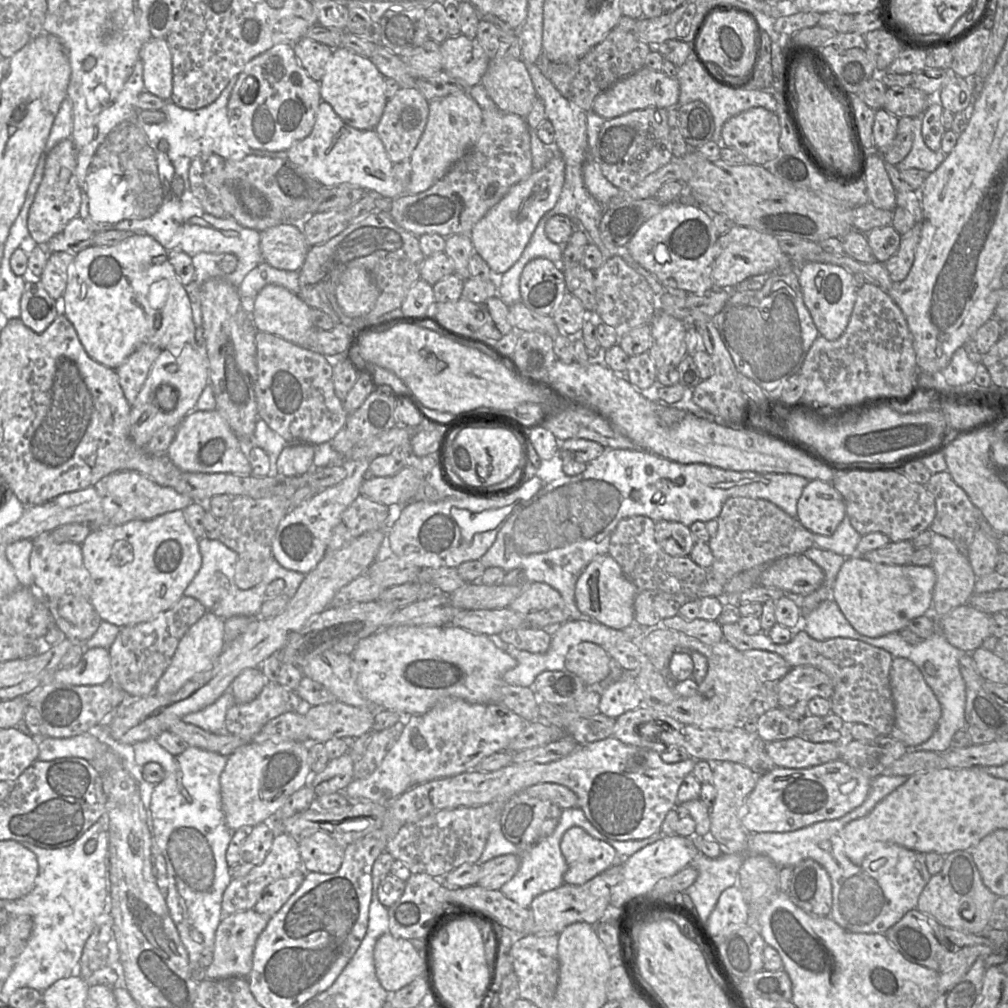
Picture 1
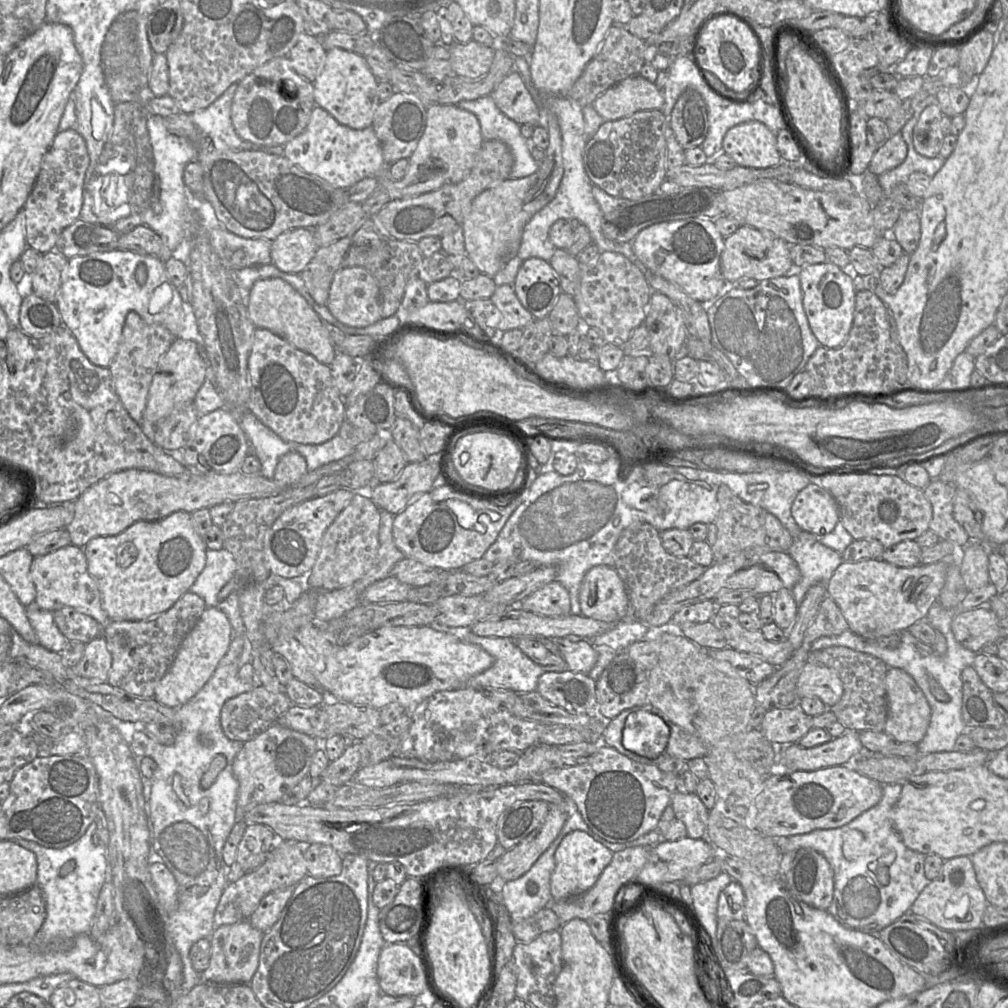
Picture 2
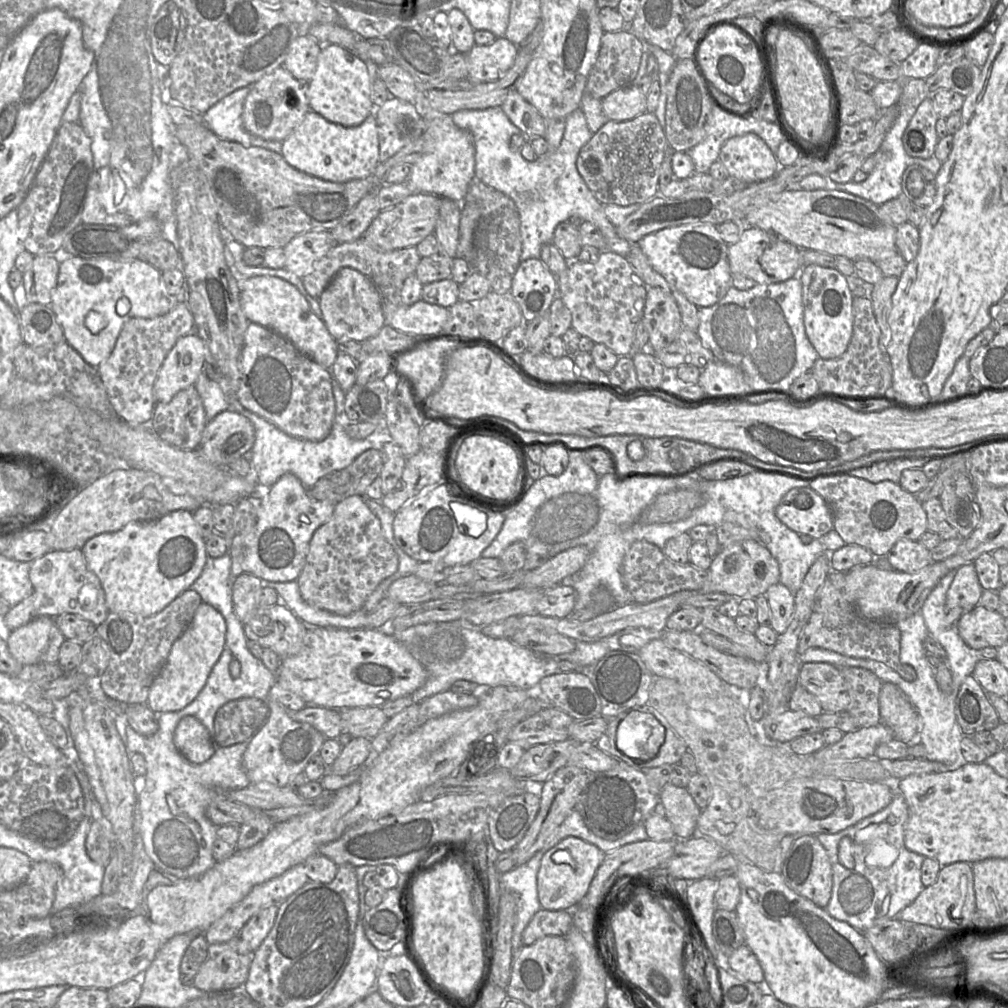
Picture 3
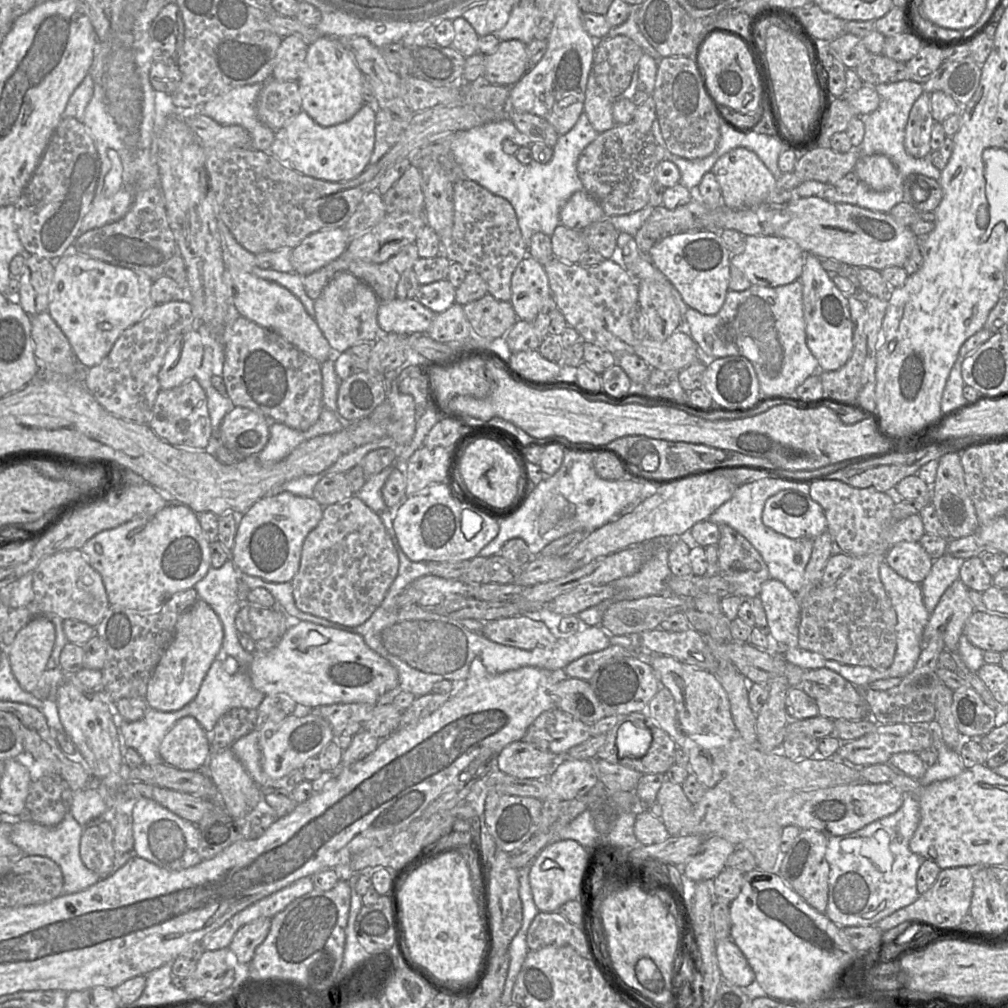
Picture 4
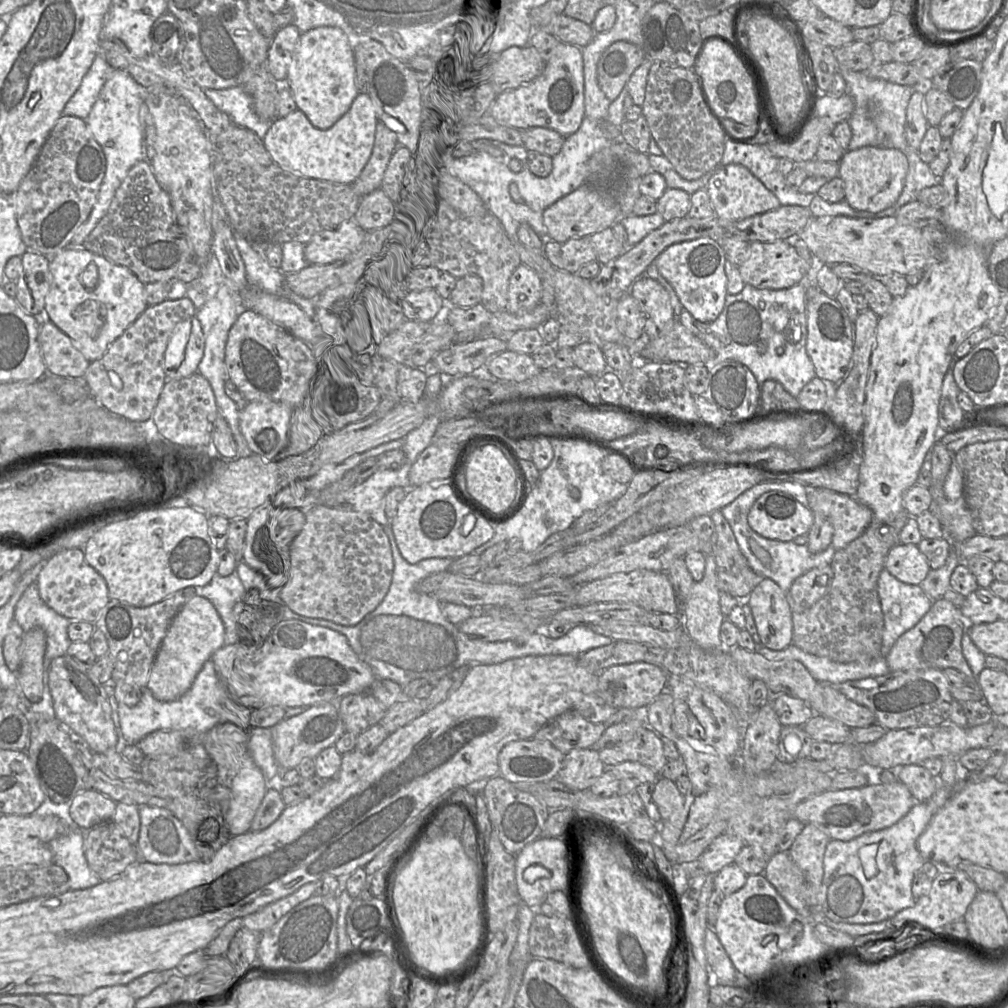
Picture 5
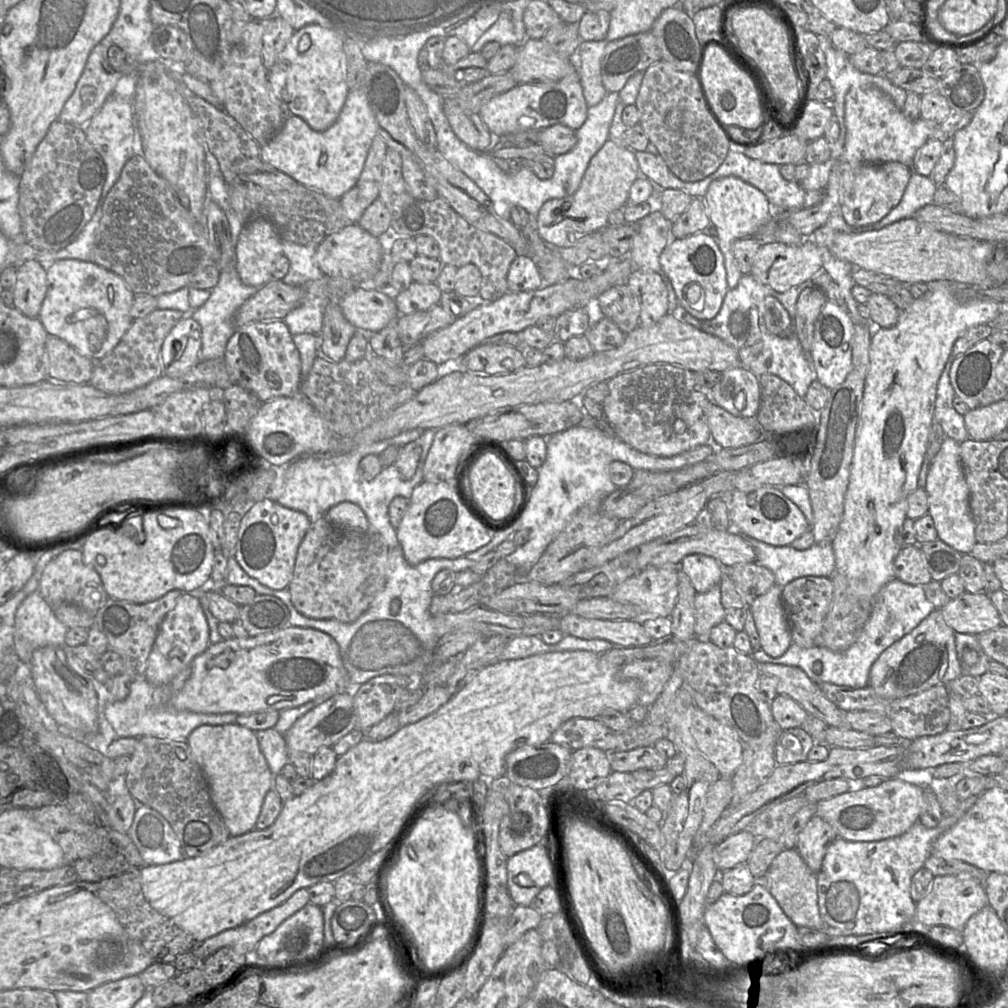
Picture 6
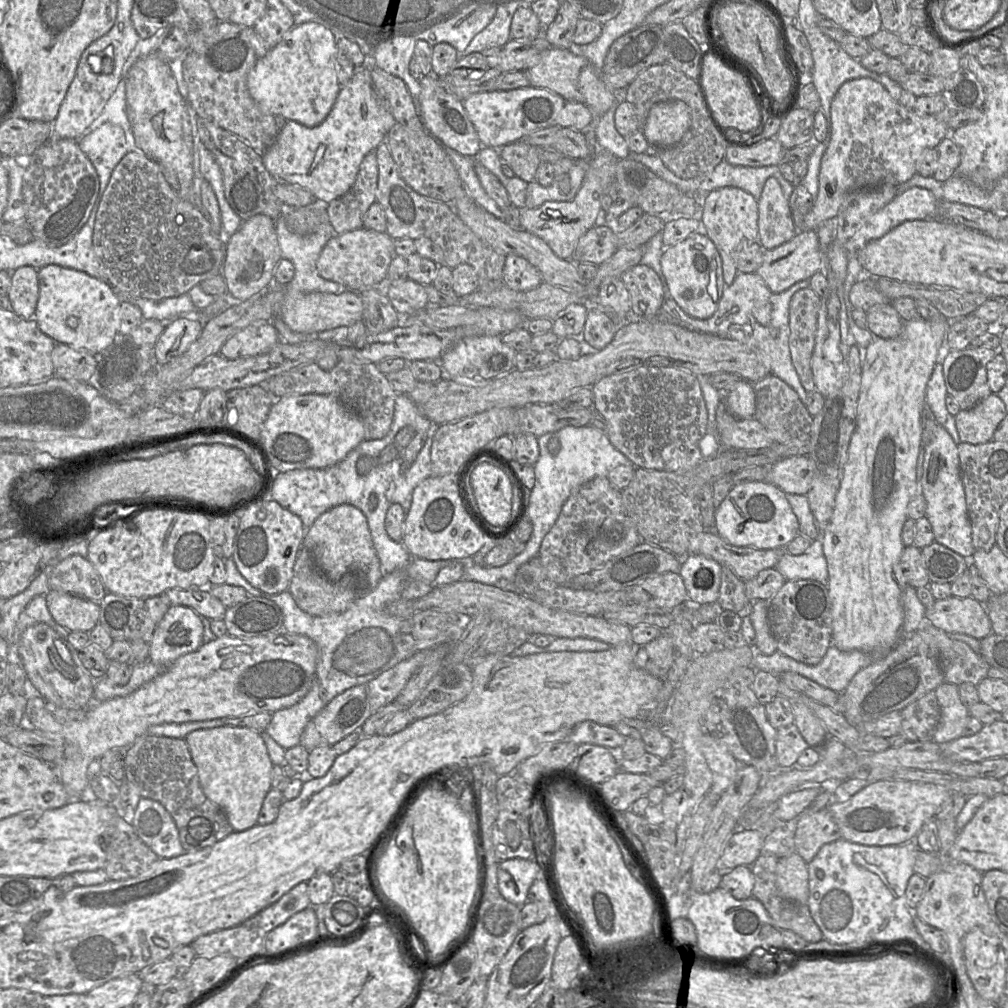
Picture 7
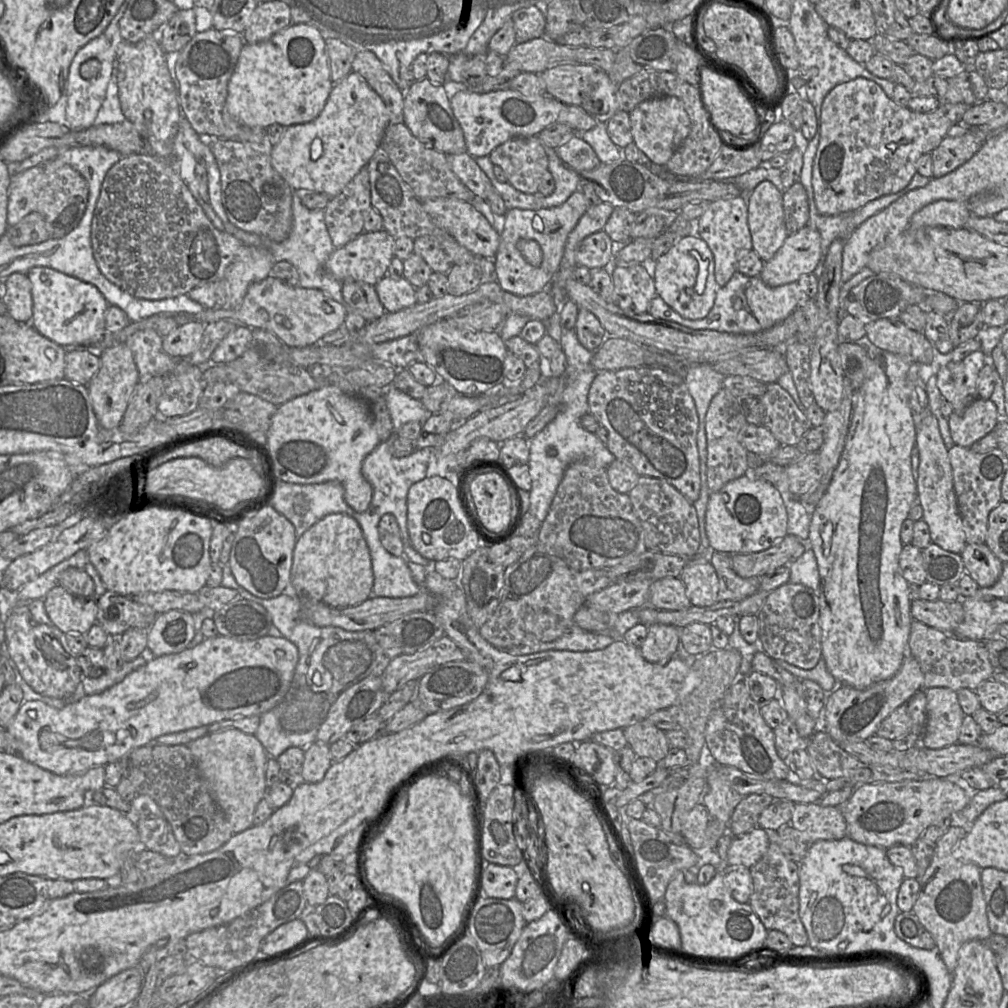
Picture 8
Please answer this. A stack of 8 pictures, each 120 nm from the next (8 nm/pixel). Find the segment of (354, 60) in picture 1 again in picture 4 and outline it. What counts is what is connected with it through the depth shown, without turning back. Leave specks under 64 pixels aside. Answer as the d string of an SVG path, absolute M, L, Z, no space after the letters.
M320 37L309 44L304 67L298 79L302 111L316 123L328 127L351 119L364 105L363 74L352 54L335 37Z

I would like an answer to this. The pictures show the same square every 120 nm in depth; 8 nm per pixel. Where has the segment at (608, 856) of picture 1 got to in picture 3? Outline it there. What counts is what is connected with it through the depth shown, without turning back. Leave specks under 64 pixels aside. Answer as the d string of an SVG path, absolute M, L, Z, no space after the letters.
M568 836L547 851L537 873L537 893L545 910L574 909L586 895L605 853L580 838Z

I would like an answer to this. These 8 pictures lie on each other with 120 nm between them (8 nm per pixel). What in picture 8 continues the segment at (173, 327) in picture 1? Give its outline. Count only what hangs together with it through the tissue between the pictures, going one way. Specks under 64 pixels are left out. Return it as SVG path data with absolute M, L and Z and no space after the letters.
M34 267L26 275L32 285L33 314L30 323L41 335L64 348L85 348L100 343L106 337L105 311L109 304L97 287L49 267Z

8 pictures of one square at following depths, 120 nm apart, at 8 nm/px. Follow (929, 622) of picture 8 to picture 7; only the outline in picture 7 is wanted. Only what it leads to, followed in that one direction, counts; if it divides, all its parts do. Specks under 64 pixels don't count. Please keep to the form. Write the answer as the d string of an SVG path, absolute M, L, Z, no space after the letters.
M971 596L935 600L926 608L925 618L946 633L963 633L979 640L992 633L985 604Z

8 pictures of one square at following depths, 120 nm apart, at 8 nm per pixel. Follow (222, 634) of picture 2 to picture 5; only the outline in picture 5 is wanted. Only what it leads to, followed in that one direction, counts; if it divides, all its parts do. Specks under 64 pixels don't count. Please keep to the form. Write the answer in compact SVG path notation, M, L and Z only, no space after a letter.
M194 595L177 611L168 627L152 664L147 690L161 702L178 700L189 690L199 670L217 648L217 612L209 600Z

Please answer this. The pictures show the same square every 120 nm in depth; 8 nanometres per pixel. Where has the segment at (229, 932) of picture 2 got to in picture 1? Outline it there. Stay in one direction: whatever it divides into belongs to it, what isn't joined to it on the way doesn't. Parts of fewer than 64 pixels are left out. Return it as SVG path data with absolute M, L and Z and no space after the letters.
M254 908L224 915L215 933L212 949L213 961L206 968L206 980L219 980L229 977L247 978L253 966L253 954L259 935L266 928L270 917L257 913Z

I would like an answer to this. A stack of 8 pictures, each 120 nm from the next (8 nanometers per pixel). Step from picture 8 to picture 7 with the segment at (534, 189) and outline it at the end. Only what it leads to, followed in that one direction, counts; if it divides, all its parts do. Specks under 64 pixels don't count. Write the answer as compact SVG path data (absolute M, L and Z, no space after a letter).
M519 140L507 144L497 150L502 160L508 163L514 175L525 182L535 181L536 171L541 162L537 153L537 147Z

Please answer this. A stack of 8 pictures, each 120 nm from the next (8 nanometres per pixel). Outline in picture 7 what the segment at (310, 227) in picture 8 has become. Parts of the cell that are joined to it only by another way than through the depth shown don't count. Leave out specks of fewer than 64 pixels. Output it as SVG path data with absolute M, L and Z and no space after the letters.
M280 216L275 221L275 229L278 237L281 256L284 259L291 261L295 268L295 274L292 281L286 285L284 291L298 291L302 293L321 292L338 294L347 290L342 285L326 280L319 276L317 272L317 261L327 242L335 235L333 227L330 223L321 226L318 231L308 235L298 235L293 233L287 227L283 216Z

